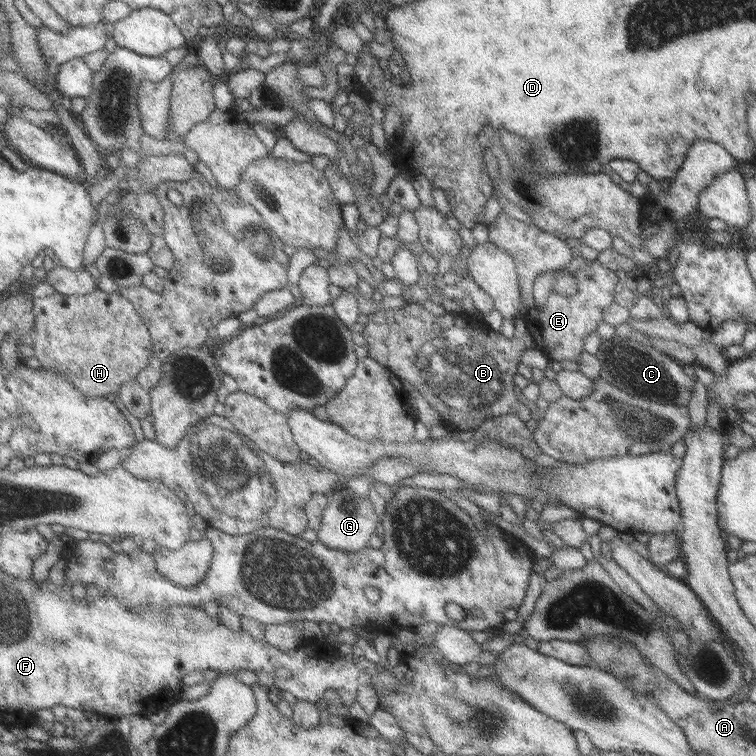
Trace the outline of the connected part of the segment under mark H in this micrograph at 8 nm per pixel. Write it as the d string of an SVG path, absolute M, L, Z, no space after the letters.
M99 288L81 296L65 296L54 292L46 297L34 298L34 312L36 325L29 334L33 340L34 358L41 368L69 376L75 388L87 397L118 394L125 383L137 380L139 372L149 365L151 357L155 355L155 344L146 322L131 300L120 293L107 294Z

